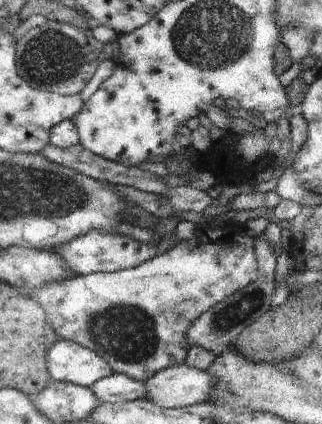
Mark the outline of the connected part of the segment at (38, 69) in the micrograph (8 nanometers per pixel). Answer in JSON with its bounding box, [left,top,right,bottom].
[16,22,103,95]

